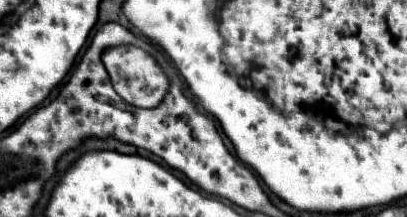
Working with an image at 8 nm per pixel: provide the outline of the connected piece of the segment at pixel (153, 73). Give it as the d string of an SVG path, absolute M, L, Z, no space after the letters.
M129 44L107 48L103 52L103 64L111 76L115 92L131 106L155 108L155 104L163 102L163 96L167 94L167 88L169 88L169 78L165 76L163 68L155 62L155 58L143 48L129 46Z

